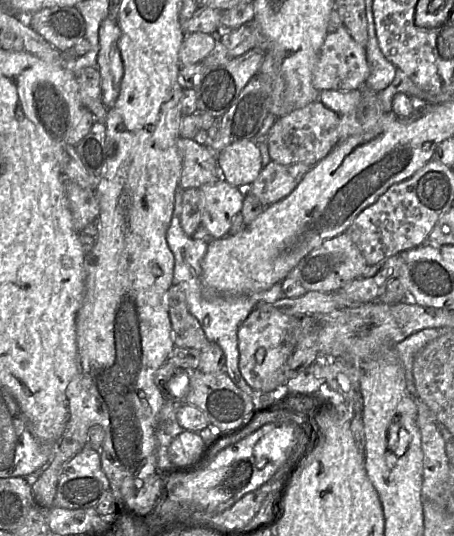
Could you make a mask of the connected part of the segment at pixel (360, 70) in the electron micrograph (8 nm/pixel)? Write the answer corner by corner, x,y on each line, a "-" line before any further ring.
341,26
335,32
328,32
321,47
318,61
313,69
312,83
319,91
336,90
349,91
363,89
370,74
366,48
360,46

